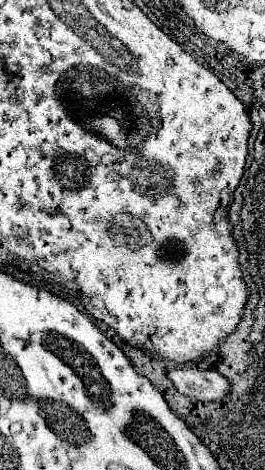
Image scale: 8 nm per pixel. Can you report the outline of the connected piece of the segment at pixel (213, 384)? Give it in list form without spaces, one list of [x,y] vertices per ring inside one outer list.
[[[171,367],[167,377],[173,381],[179,393],[197,401],[221,401],[231,393],[231,383],[217,371],[203,371],[197,367]]]

